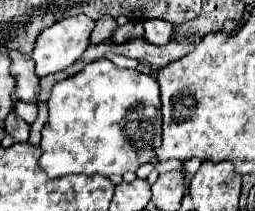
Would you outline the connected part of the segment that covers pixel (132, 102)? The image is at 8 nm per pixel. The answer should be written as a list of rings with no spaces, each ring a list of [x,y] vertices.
[[[99,58],[95,62],[89,62],[79,74],[67,78],[67,80],[61,80],[53,86],[53,92],[47,100],[47,106],[49,106],[49,120],[45,122],[43,130],[41,130],[41,150],[43,150],[43,156],[39,158],[39,166],[51,176],[51,178],[57,178],[57,176],[65,176],[65,174],[87,174],[87,176],[93,176],[93,174],[101,174],[101,176],[111,176],[111,174],[123,174],[127,170],[137,170],[137,166],[149,162],[153,156],[155,156],[155,148],[161,144],[161,100],[159,100],[159,84],[157,84],[157,78],[155,76],[145,76],[137,70],[127,70],[127,68],[117,68],[113,62],[105,60],[105,58]]]

